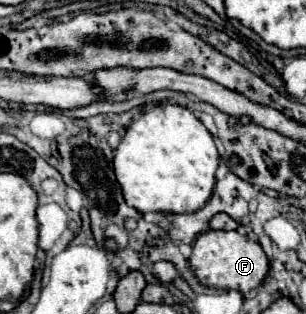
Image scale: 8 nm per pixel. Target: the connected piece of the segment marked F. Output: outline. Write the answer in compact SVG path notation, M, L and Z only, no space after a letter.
M206 231L198 235L198 239L192 245L192 255L188 261L196 279L204 287L236 289L240 293L256 289L270 269L268 257L262 251L262 247L256 241L240 235L238 231Z

